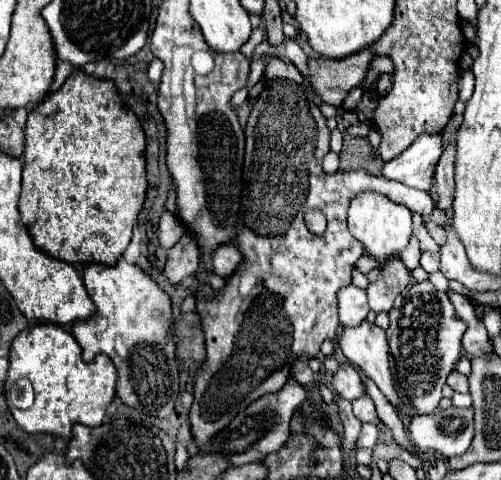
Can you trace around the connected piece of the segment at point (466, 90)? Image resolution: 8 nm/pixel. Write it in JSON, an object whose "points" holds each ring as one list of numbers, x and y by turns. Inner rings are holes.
{"points":[[472,70,463,71,458,81,458,98,466,102,472,96,475,87,475,77]]}

